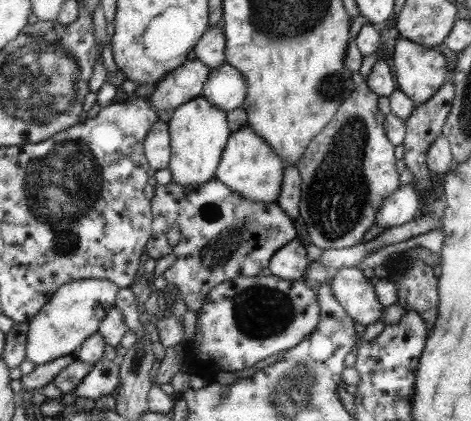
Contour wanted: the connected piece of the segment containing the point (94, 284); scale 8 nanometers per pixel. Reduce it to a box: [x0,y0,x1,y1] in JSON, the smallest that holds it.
[25,279,118,365]

